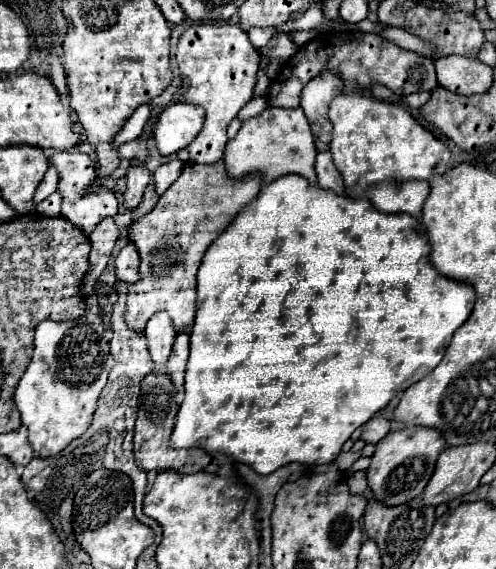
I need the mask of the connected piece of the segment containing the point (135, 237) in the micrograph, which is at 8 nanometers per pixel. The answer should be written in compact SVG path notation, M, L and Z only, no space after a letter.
M224 161L214 165L198 165L186 163L180 177L172 183L172 187L160 197L152 213L142 217L140 221L132 223L130 227L130 241L136 245L140 253L140 281L128 287L128 305L126 305L126 323L134 331L144 331L148 319L156 311L166 311L174 323L176 331L184 331L192 325L196 317L196 273L202 263L206 249L214 243L214 239L230 225L234 215L250 203L262 187L262 175L246 175L244 179L232 179L226 175Z

